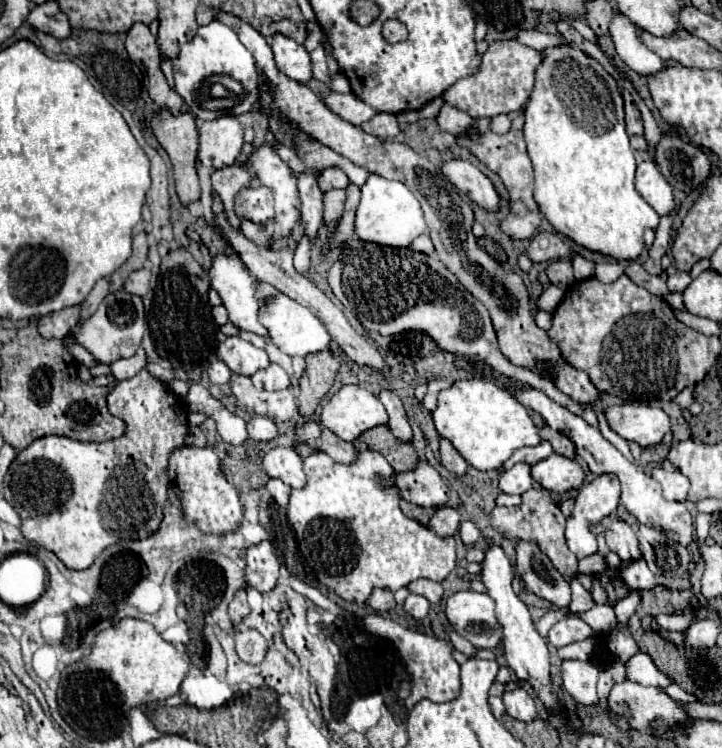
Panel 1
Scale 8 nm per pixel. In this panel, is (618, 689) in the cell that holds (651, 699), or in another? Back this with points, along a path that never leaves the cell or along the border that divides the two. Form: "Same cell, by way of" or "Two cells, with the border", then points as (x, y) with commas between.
Same cell, by way of (634, 689)

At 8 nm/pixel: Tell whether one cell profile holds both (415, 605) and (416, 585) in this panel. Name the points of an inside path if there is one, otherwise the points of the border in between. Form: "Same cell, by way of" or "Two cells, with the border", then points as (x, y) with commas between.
Two cells, with the border (410, 593), (425, 596), (425, 598), (427, 598), (427, 600), (429, 600), (429, 602), (431, 602), (431, 604), (434, 607)

